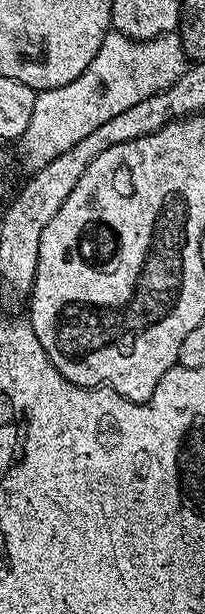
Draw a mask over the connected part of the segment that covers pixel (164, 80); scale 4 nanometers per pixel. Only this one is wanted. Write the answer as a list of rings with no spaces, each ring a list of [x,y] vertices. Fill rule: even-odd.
[[[111,32],[103,40],[99,52],[95,52],[95,60],[87,64],[83,76],[71,80],[71,84],[63,84],[63,88],[38,93],[35,112],[31,112],[31,124],[27,124],[27,132],[23,132],[19,140],[26,171],[43,169],[69,148],[75,148],[79,140],[91,136],[99,124],[119,116],[119,112],[134,107],[139,100],[147,100],[147,96],[171,88],[186,69],[187,59],[181,47],[180,33],[162,34],[159,38],[136,42],[134,38]]]

